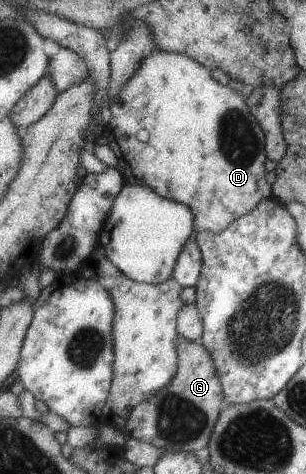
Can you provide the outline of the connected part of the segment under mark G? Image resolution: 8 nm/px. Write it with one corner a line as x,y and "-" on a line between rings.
181,335
176,339
180,357
178,375
152,395
151,399
140,403
132,411
126,432
129,437
154,443
168,452
190,452
203,454
210,445
214,429
219,421
220,407
224,402
221,375
210,351
203,344
188,341

